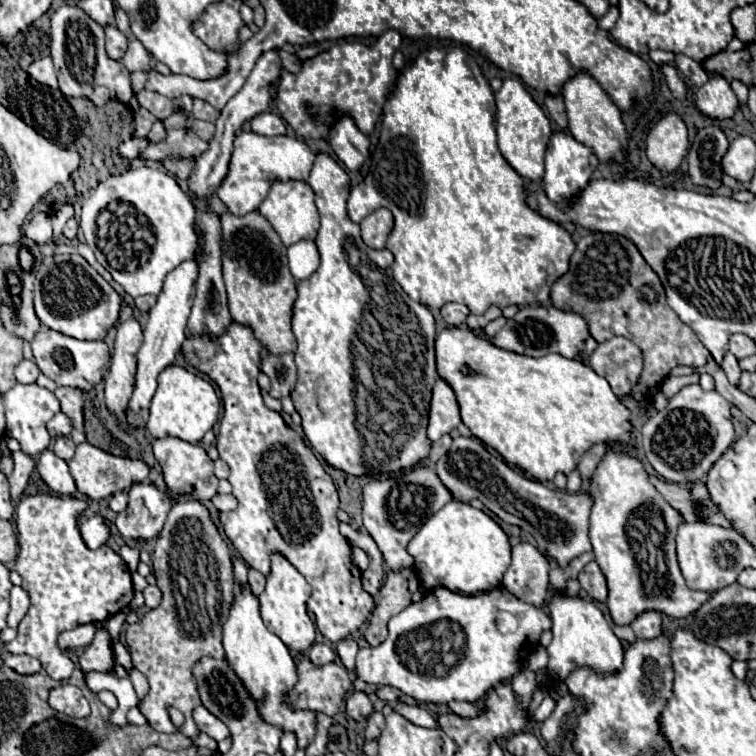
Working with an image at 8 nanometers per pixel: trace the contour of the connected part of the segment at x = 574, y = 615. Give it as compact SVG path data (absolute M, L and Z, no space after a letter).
M556 592L550 598L550 618L552 618L552 642L548 644L548 670L554 678L564 680L576 668L590 668L598 674L614 674L622 670L624 648L622 642L612 632L602 610L582 598L568 598Z

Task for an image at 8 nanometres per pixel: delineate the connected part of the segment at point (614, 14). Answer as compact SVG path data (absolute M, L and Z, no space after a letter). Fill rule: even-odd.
M617 6L610 7L610 11L608 11L602 18L598 20L598 26L603 30L609 31L614 27L617 19L619 17L619 9Z

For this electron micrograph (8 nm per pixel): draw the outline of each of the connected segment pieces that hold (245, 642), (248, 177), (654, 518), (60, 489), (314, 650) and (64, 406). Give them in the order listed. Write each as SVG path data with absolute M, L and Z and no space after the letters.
M248 586L236 590L236 600L230 608L228 622L224 624L224 650L230 668L244 682L248 694L256 700L260 718L284 732L294 732L298 740L298 748L306 750L308 744L316 736L316 712L314 710L296 710L286 704L286 698L294 684L298 682L296 664L286 648L286 644L270 634L260 618L258 598L250 592Z
M240 132L234 140L230 172L222 182L222 188L218 188L218 198L236 216L254 212L276 180L306 180L314 164L314 156L316 152L312 152L304 142L290 136L258 136L254 132Z
M608 446L602 464L598 464L592 476L592 486L588 492L594 496L594 508L590 514L590 542L596 554L596 562L608 582L606 608L614 624L618 626L632 624L640 614L648 610L656 610L672 620L680 620L696 612L710 598L708 592L696 592L686 586L678 568L674 546L676 528L680 526L682 520L678 512L666 500L662 500L662 496L658 496L658 490L650 484L650 480L646 480L644 466L632 454L628 454L626 450L614 452Z
M50 450L42 452L42 456L36 464L36 470L52 492L56 492L60 496L76 494L76 484L74 484L74 478L70 476L68 464L62 458L54 456L54 452L50 452Z
M314 644L310 648L310 654L308 658L314 662L314 664L328 664L328 662L334 662L336 660L336 652L332 652L326 644Z
M56 388L54 390L60 410L72 420L72 426L76 430L82 428L82 408L84 408L84 392L78 392L74 388Z

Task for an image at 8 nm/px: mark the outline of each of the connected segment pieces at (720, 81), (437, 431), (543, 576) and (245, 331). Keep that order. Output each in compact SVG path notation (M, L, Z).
M714 74L698 92L696 92L696 108L704 116L712 120L730 120L734 112L740 108L736 94L732 92L726 78Z
M442 378L436 380L432 388L432 402L430 402L430 424L428 424L428 438L438 440L442 434L452 432L460 424L460 410L456 402L456 394L450 384Z
M520 542L512 548L512 564L502 584L518 600L542 608L548 600L548 560L532 544Z
M232 324L224 336L216 342L208 336L202 338L186 338L182 344L182 354L186 356L188 364L208 374L220 388L224 400L224 416L220 420L220 434L216 438L216 448L220 458L230 466L228 482L232 484L232 494L238 500L236 510L220 512L220 526L228 540L234 544L238 554L244 562L258 570L260 574L270 574L270 556L274 552L282 554L310 584L312 594L308 598L308 612L314 616L318 630L332 642L344 640L352 632L360 630L370 612L374 610L372 596L360 584L360 570L352 564L350 558L350 544L338 530L336 510L338 490L332 478L324 472L322 464L314 456L314 452L304 444L304 440L286 426L282 416L262 402L260 388L258 388L258 374L260 374L260 352L262 344L254 338L252 330L242 324Z

